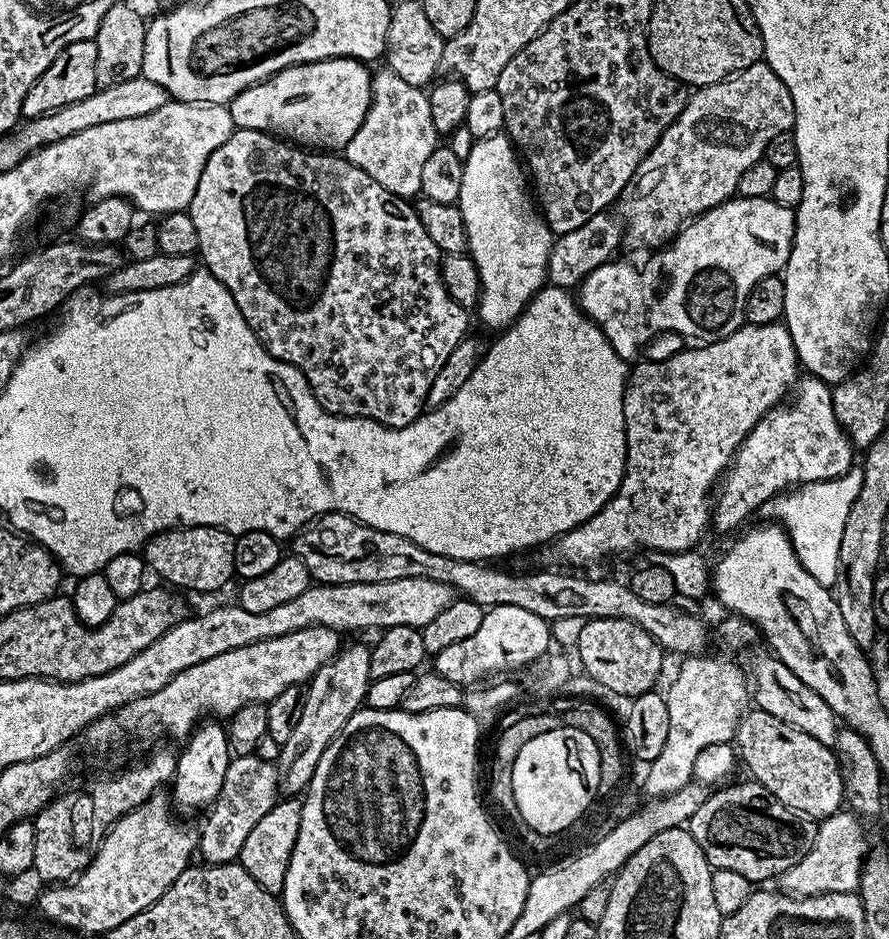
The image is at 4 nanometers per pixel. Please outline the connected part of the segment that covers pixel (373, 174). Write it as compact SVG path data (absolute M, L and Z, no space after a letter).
M383 70L371 77L371 100L358 134L350 138L343 155L354 166L366 170L374 182L386 186L396 196L412 198L422 186L422 165L438 147L438 134L430 122L430 102L421 86L402 82L398 74Z

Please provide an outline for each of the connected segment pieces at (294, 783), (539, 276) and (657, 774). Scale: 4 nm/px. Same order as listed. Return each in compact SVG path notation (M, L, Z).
M367 643L341 647L335 658L322 665L307 681L304 690L306 706L302 706L298 726L294 726L290 738L286 738L280 750L279 791L285 797L299 797L307 789L326 746L330 746L338 730L342 730L342 726L346 726L346 722L365 703L369 683L370 648Z
M497 134L477 139L463 162L464 173L458 207L468 239L466 252L471 256L480 279L478 313L480 312L480 320L486 327L503 330L524 313L532 297L545 287L548 252L552 248L554 234L534 203L533 193L526 187L525 165L507 135Z
M692 654L681 663L678 677L665 691L670 725L666 745L657 759L649 763L644 780L646 796L663 798L691 783L694 759L706 746L731 743L743 716L750 708L750 682L747 673L726 658Z

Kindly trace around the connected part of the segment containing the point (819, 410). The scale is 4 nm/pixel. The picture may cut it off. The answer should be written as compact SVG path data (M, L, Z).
M804 378L795 392L789 408L773 408L740 443L714 496L714 528L718 531L728 532L751 512L759 513L764 503L783 489L783 484L796 486L813 480L833 480L854 467L854 445L834 414L832 388L822 380Z

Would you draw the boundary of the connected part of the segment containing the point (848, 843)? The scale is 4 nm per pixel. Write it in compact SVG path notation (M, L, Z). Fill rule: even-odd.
M841 810L819 821L814 846L810 854L802 858L790 870L778 878L778 884L790 896L821 896L827 892L856 892L860 887L860 870L864 866L869 851L868 840L864 837L864 828L851 811Z

